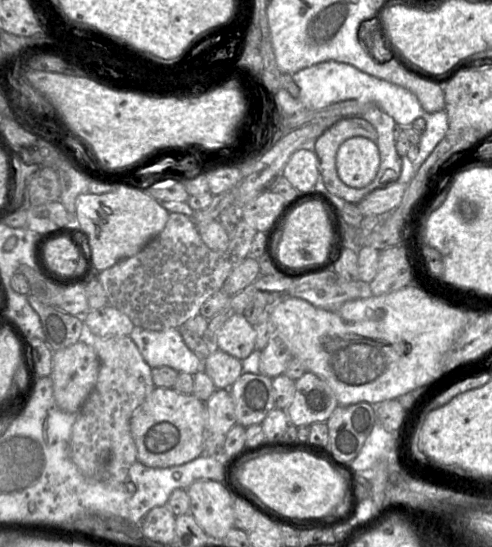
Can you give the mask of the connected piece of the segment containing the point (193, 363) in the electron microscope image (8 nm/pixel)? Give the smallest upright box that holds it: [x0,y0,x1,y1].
[129,326,204,375]

